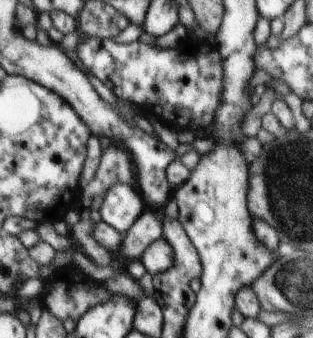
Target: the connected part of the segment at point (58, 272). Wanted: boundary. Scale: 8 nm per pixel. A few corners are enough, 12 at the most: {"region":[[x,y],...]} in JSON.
{"region":[[76,267],[44,279],[42,305],[59,320],[78,320],[111,300]]}

